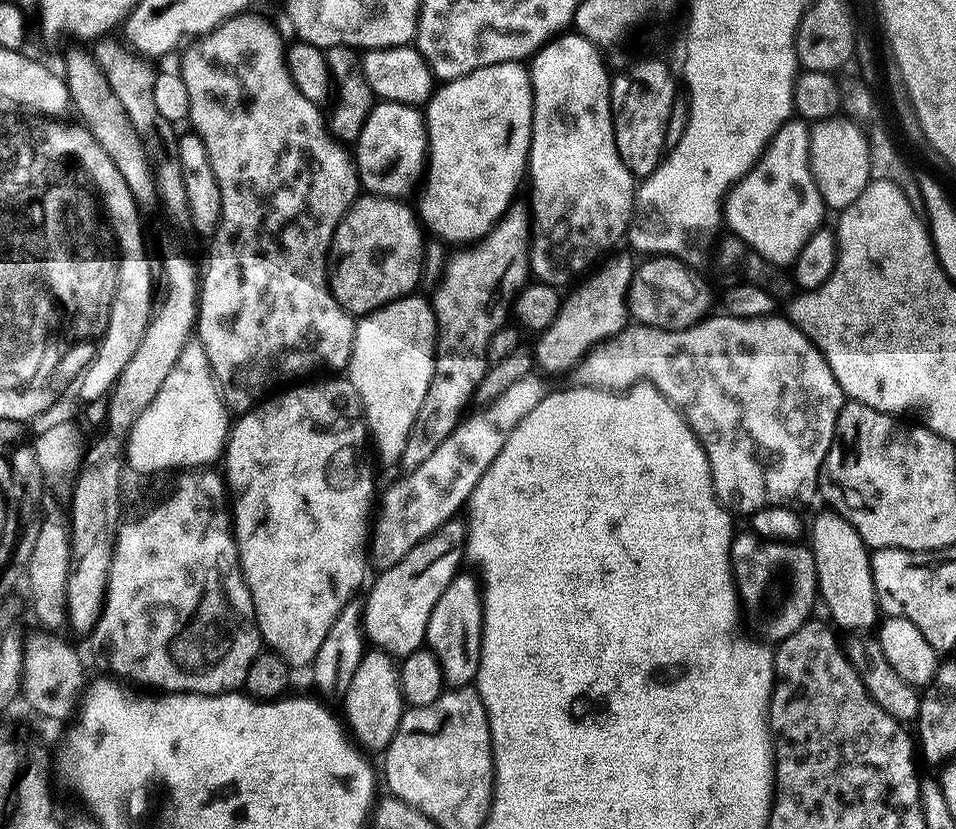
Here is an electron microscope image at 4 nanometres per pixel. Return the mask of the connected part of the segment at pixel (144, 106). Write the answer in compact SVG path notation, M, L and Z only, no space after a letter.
M109 34L97 39L94 44L96 61L106 74L110 88L114 90L114 94L118 94L118 100L122 102L122 106L145 141L152 143L153 140L160 148L175 149L178 144L177 129L166 118L162 118L162 114L158 114L158 106L154 103L157 65L152 65L155 63L148 56L133 50L123 39L115 40L114 37L115 35Z

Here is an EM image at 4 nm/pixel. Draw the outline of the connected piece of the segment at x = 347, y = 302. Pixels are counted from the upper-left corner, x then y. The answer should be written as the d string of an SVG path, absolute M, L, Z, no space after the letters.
M371 194L361 195L353 202L352 209L342 217L340 225L336 227L336 233L332 239L332 247L330 249L330 287L336 301L338 301L346 311L353 314L376 312L378 309L386 307L390 302L400 300L403 296L407 296L417 291L416 283L418 283L419 280L422 280L422 273L424 270L424 250L426 247L426 239L424 240L425 233L422 231L422 224L418 219L417 213L413 211L413 209L411 212L411 210L404 204L407 203L387 196L373 196Z

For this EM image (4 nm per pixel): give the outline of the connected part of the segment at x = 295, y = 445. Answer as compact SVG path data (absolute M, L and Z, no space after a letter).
M328 378L325 384L312 384L316 382L308 382L305 388L296 388L300 386L292 386L289 392L281 391L279 394L281 396L273 395L271 398L273 400L265 399L263 402L257 403L255 406L248 409L247 412L243 413L239 417L240 420L231 425L230 431L228 433L228 439L226 441L226 451L222 456L222 465L224 464L224 468L222 467L223 475L226 477L226 488L229 493L236 492L236 500L231 501L230 504L230 515L232 518L232 531L236 538L236 549L238 550L238 554L240 555L240 569L242 570L242 574L244 575L244 581L246 582L246 586L250 590L250 598L254 602L254 610L256 611L256 625L260 628L260 638L261 641L271 651L275 652L277 656L280 656L285 662L288 663L293 669L300 668L303 666L311 665L312 659L316 657L318 654L318 646L322 646L322 641L326 639L326 634L330 634L330 626L334 626L334 618L338 618L338 614L353 598L357 595L356 591L360 588L360 583L364 580L364 567L367 569L370 564L370 517L374 512L374 504L372 508L372 491L375 490L376 484L372 481L372 468L368 465L368 460L364 457L364 443L367 445L370 440L370 433L368 430L368 425L364 419L364 410L360 407L360 396L354 390L354 386L352 385L352 381L347 378L341 378L341 380L336 380L340 378Z

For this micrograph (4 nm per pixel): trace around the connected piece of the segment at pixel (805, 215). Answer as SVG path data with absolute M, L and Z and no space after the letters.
M799 118L786 121L764 148L764 153L752 169L728 189L722 205L722 220L725 225L728 223L727 231L737 236L751 251L781 266L791 266L798 258L802 246L806 246L806 242L810 242L813 234L825 223L824 200L818 194L818 186L812 177L812 167L808 165L809 131L809 125Z

